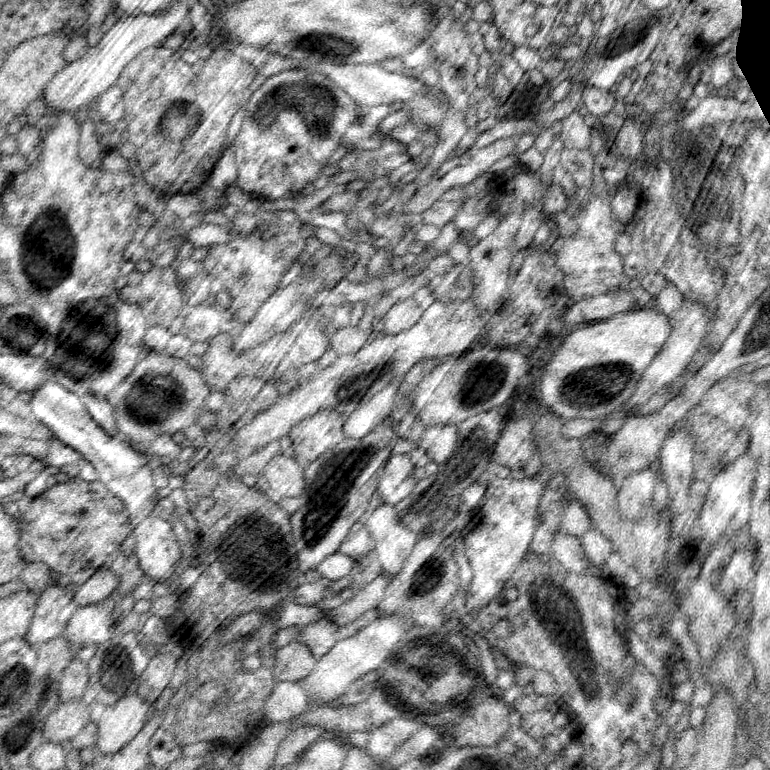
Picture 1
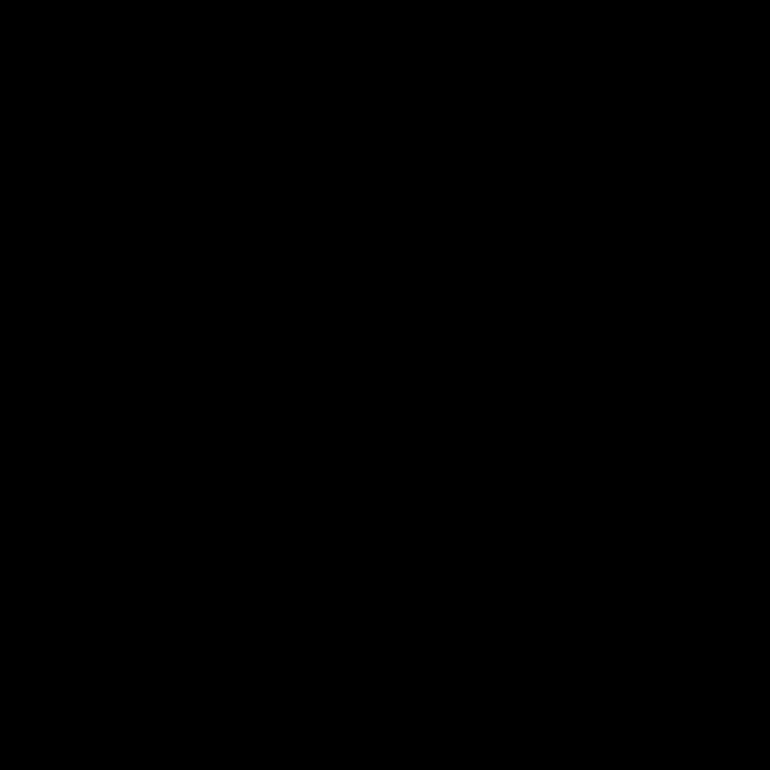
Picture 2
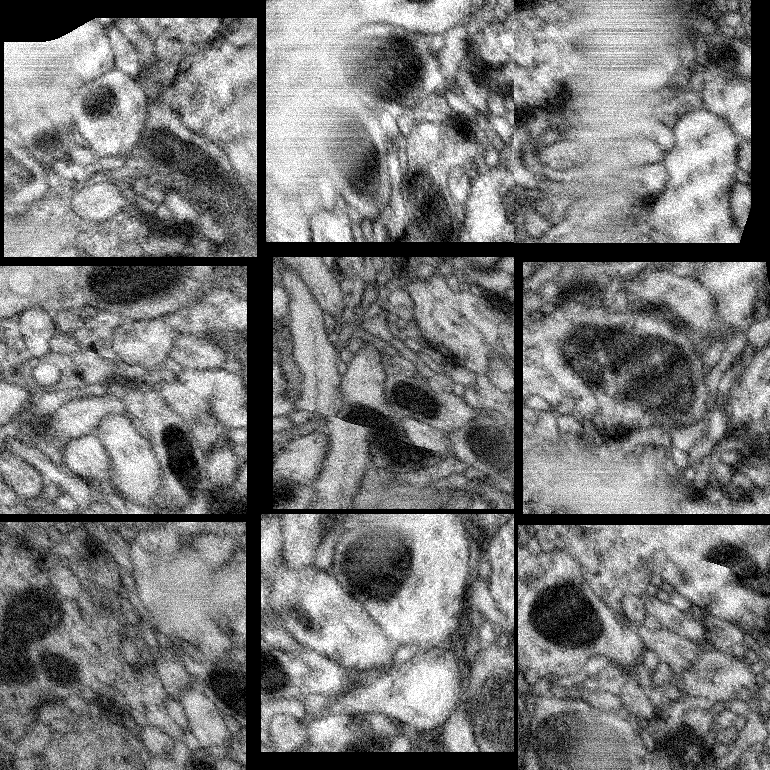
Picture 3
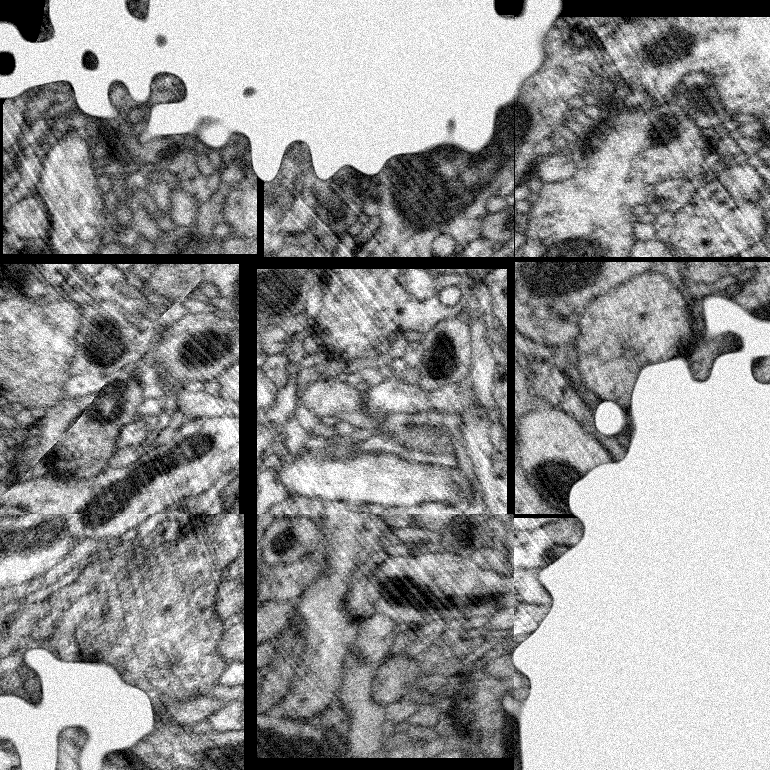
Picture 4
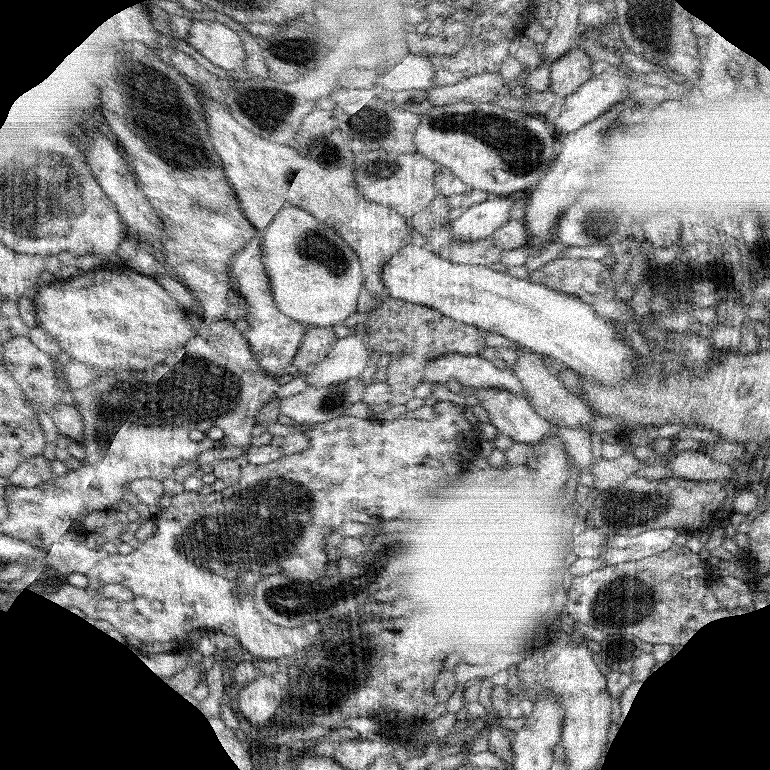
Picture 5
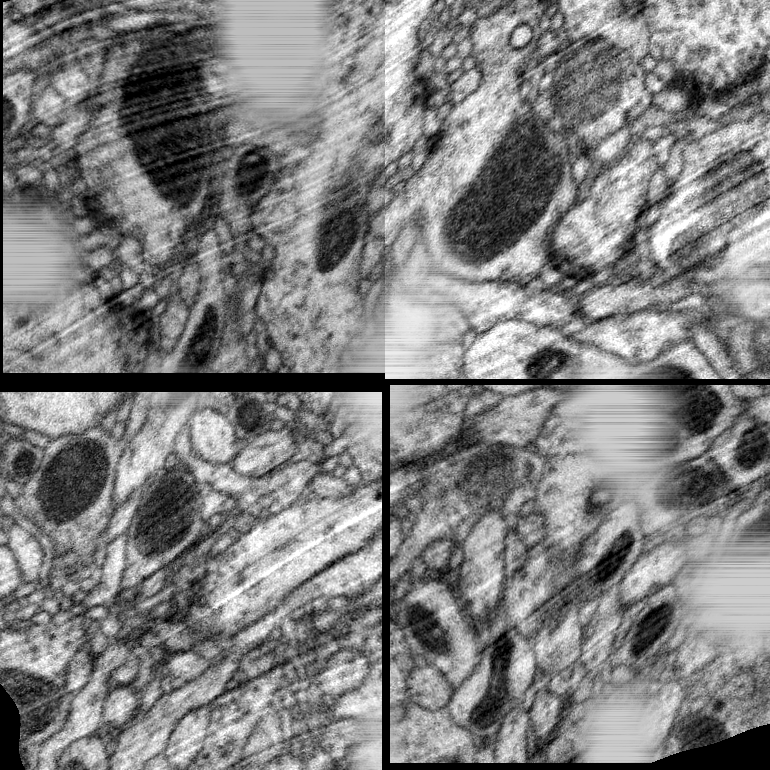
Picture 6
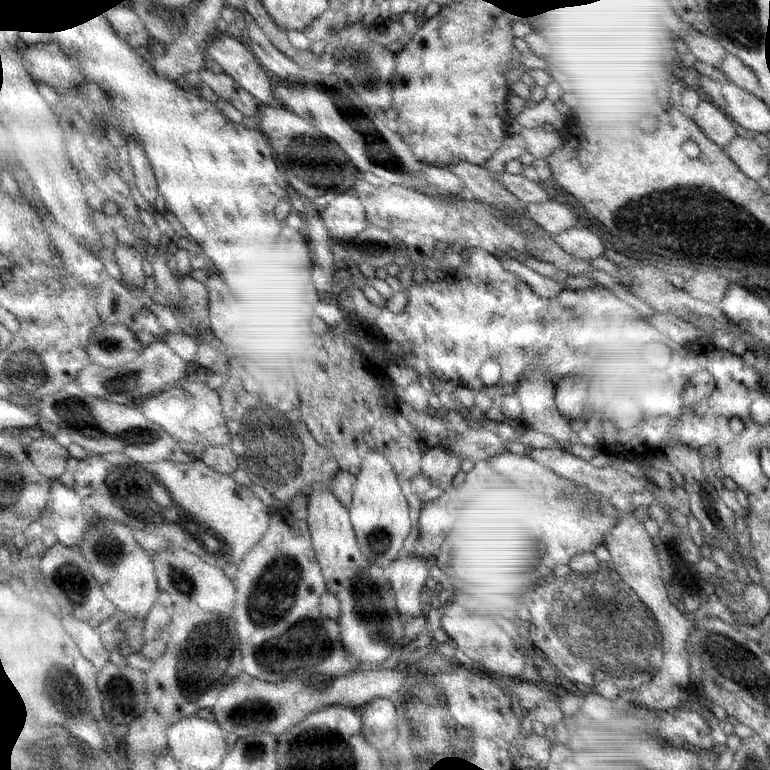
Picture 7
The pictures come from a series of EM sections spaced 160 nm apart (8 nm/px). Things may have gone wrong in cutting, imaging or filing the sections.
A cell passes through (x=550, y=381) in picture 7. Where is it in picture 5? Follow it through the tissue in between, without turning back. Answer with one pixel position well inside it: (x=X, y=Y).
(x=158, y=392)

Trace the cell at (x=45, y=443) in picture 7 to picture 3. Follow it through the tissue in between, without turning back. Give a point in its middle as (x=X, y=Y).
(x=25, y=480)

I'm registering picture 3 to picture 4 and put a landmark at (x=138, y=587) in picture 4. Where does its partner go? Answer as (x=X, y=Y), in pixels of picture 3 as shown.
(x=83, y=229)

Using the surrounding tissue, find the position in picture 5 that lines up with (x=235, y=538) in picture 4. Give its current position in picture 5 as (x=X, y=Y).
(x=634, y=271)

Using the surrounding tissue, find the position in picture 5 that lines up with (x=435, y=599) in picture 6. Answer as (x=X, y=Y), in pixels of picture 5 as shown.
(x=572, y=216)

